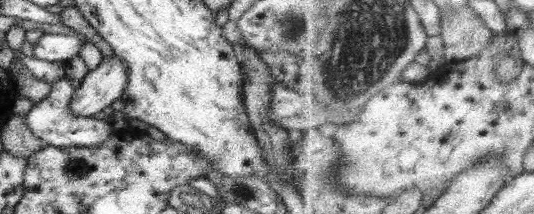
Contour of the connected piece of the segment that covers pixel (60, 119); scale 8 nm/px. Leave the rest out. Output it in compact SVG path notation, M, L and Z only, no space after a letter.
M68 77L57 79L51 86L51 92L38 103L35 103L32 109L25 115L26 123L30 132L48 146L57 148L65 147L96 147L104 144L108 138L116 135L113 124L106 120L94 118L94 116L86 116L76 114L69 108L74 87L70 84Z

